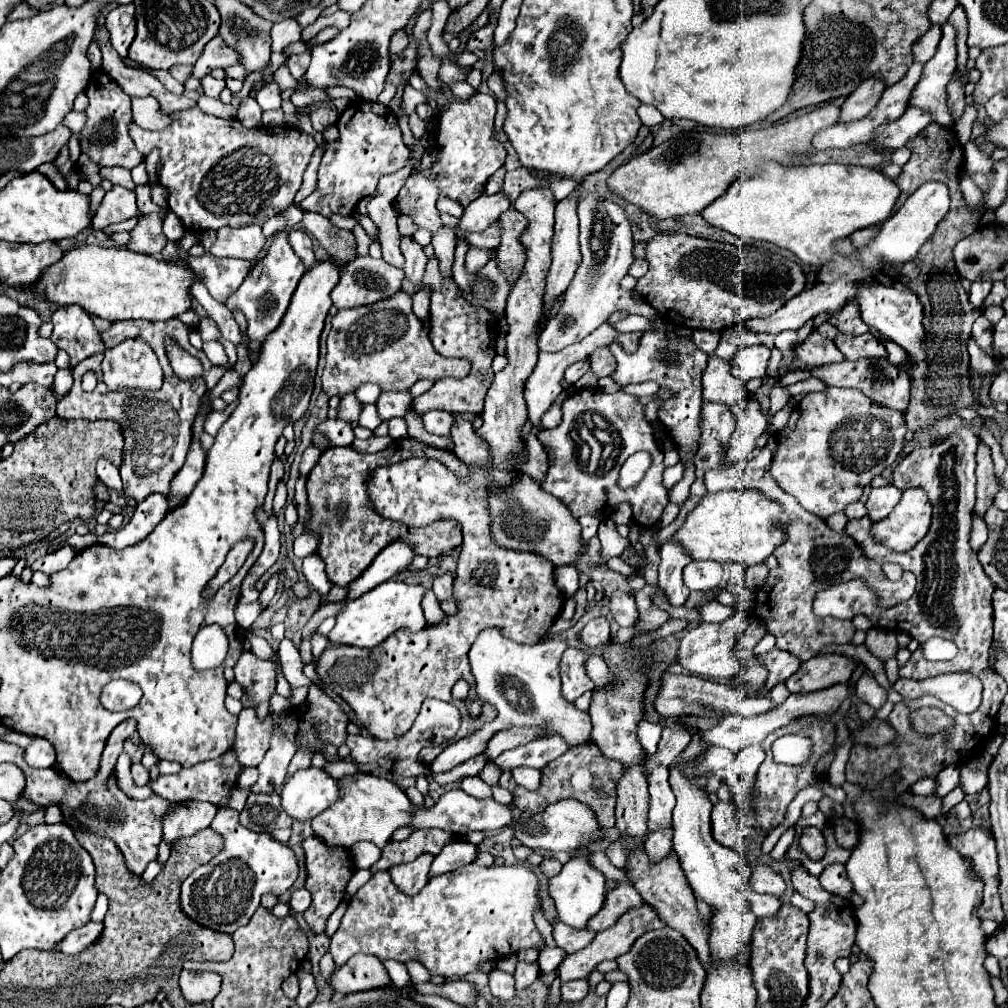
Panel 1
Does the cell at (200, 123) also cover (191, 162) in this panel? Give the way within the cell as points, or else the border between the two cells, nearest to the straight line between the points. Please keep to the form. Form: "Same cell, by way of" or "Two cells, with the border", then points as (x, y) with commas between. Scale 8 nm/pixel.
Same cell, by way of (195, 155)

